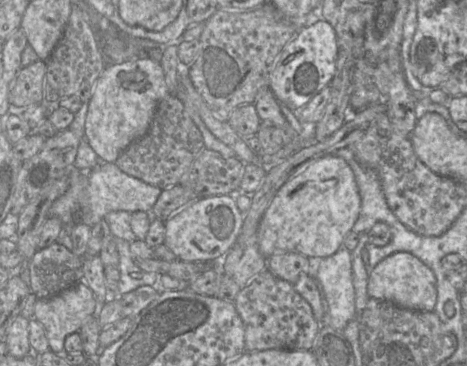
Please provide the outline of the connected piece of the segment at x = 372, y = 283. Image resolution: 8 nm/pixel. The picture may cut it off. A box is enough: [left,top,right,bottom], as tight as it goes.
[368,252,437,312]

